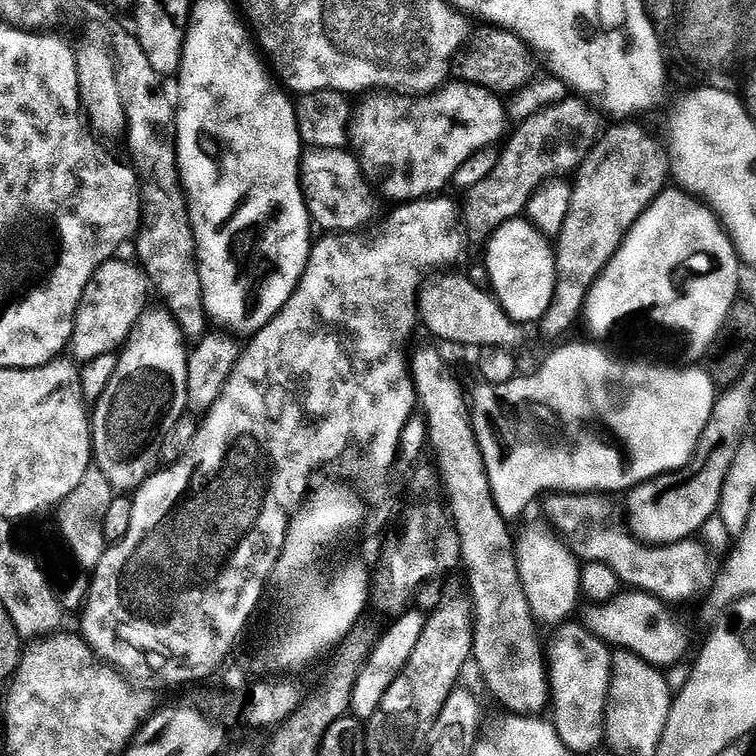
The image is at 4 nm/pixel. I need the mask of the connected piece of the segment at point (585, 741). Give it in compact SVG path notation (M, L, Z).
M568 622L552 640L550 700L556 703L554 723L562 742L573 754L592 752L605 743L604 711L612 681L613 649L588 631L583 623Z

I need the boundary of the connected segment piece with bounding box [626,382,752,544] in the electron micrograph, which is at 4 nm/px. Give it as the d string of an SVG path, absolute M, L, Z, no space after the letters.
M737 382L717 395L710 422L706 422L706 430L687 466L647 480L627 493L627 522L639 540L647 544L673 544L678 540L687 540L695 537L707 520L719 513L726 474L730 474L734 456L749 435L752 388L746 383Z

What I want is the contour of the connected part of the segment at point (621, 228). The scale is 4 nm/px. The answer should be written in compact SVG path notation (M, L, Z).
M616 122L612 129L605 131L603 135L601 135L600 139L597 140L596 145L592 147L592 152L587 156L587 158L581 162L579 172L575 173L574 181L576 180L576 184L573 183L571 185L572 197L570 198L570 210L566 214L566 222L562 226L562 230L560 231L560 235L558 239L555 241L554 249L555 249L555 258L556 258L556 289L553 294L553 301L550 302L549 309L546 310L545 316L542 317L538 321L538 328L541 328L542 331L545 332L546 335L549 336L550 339L559 341L561 338L559 336L564 336L568 331L571 330L572 327L575 326L576 320L581 319L584 303L586 302L586 298L588 297L588 291L592 289L594 286L594 282L598 279L598 277L603 274L604 267L606 267L614 257L616 257L616 251L620 249L622 246L622 242L628 236L628 231L633 228L634 225L638 222L638 218L644 213L646 209L650 205L654 203L654 201L660 196L661 192L665 191L669 187L670 184L670 152L667 147L664 148L659 144L658 141L655 140L654 137L651 136L650 133L647 132L646 129L643 128L640 124L632 124L636 122Z

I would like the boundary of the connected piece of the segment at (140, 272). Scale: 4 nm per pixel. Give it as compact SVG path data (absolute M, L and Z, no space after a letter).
M120 259L107 260L86 286L80 309L76 312L76 328L70 345L71 355L77 361L87 362L99 356L113 355L128 340L136 323L150 308L148 299L154 296L154 285L148 273L139 263L131 264Z

